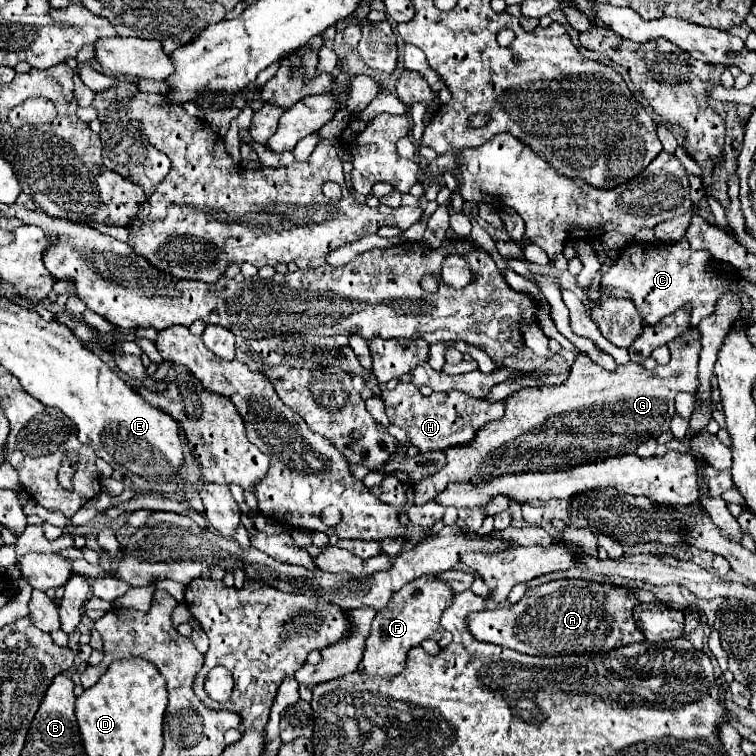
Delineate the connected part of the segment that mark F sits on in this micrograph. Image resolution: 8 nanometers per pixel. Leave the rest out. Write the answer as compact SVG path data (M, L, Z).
M432 575L418 577L410 585L404 585L398 593L394 593L390 603L382 611L378 611L372 621L370 641L366 641L366 653L362 657L362 665L358 665L358 673L384 679L392 679L402 673L408 649L418 647L424 639L436 633L440 615L450 605L450 597L452 589L446 583L436 581Z

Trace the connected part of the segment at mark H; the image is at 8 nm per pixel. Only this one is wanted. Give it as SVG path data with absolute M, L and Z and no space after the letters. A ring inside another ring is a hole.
M398 383L396 389L384 389L382 399L386 403L386 415L392 425L402 427L408 433L410 443L420 451L442 451L450 445L460 445L460 443L470 443L476 431L502 417L504 415L504 403L488 403L484 399L470 397L460 391L450 391L450 393L432 393L430 397L422 397L422 393L412 385L412 383Z

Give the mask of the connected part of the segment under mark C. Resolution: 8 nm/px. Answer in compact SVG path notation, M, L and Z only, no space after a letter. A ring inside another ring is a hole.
M680 239L676 243L634 243L620 251L616 263L610 267L610 271L602 276L602 284L614 289L624 289L631 293L631 299L638 309L638 315L648 325L658 323L662 317L674 313L682 305L690 305L690 325L696 327L704 317L714 313L714 305L718 297L726 291L740 293L740 299L744 303L742 317L746 319L750 315L750 297L740 291L734 285L728 285L732 279L726 277L714 277L706 271L706 263L712 259L706 251L694 251L690 249L686 239Z

